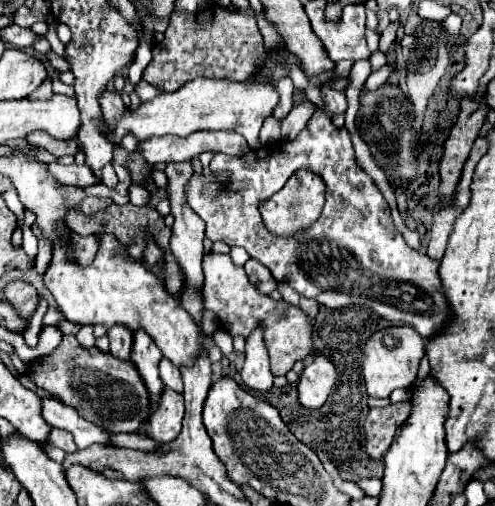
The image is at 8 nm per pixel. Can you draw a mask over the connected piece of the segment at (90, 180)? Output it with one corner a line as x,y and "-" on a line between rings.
49,162
45,164
47,172
51,176
55,176
57,182
61,184
67,184
67,186
91,186
91,184
97,184
95,176
91,176
91,170
87,170
85,166
77,166
77,164
71,164
71,166
63,166
59,162

